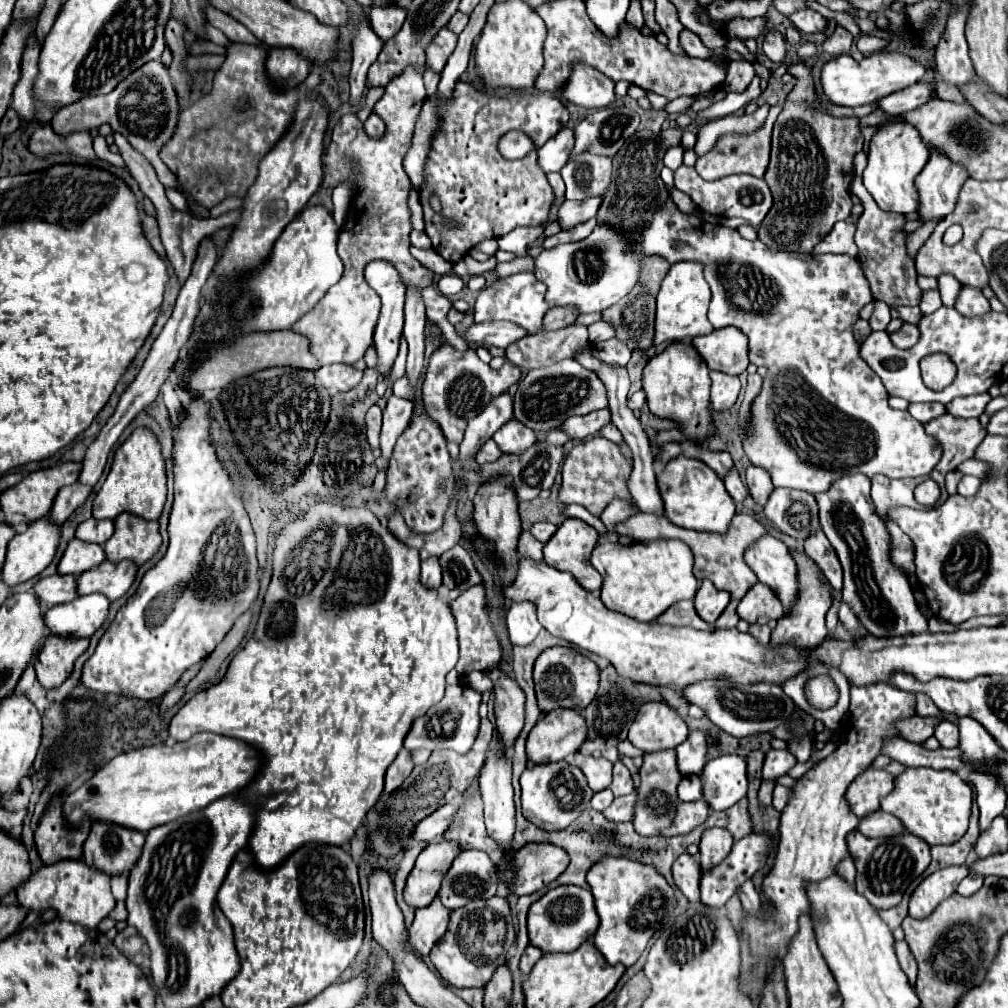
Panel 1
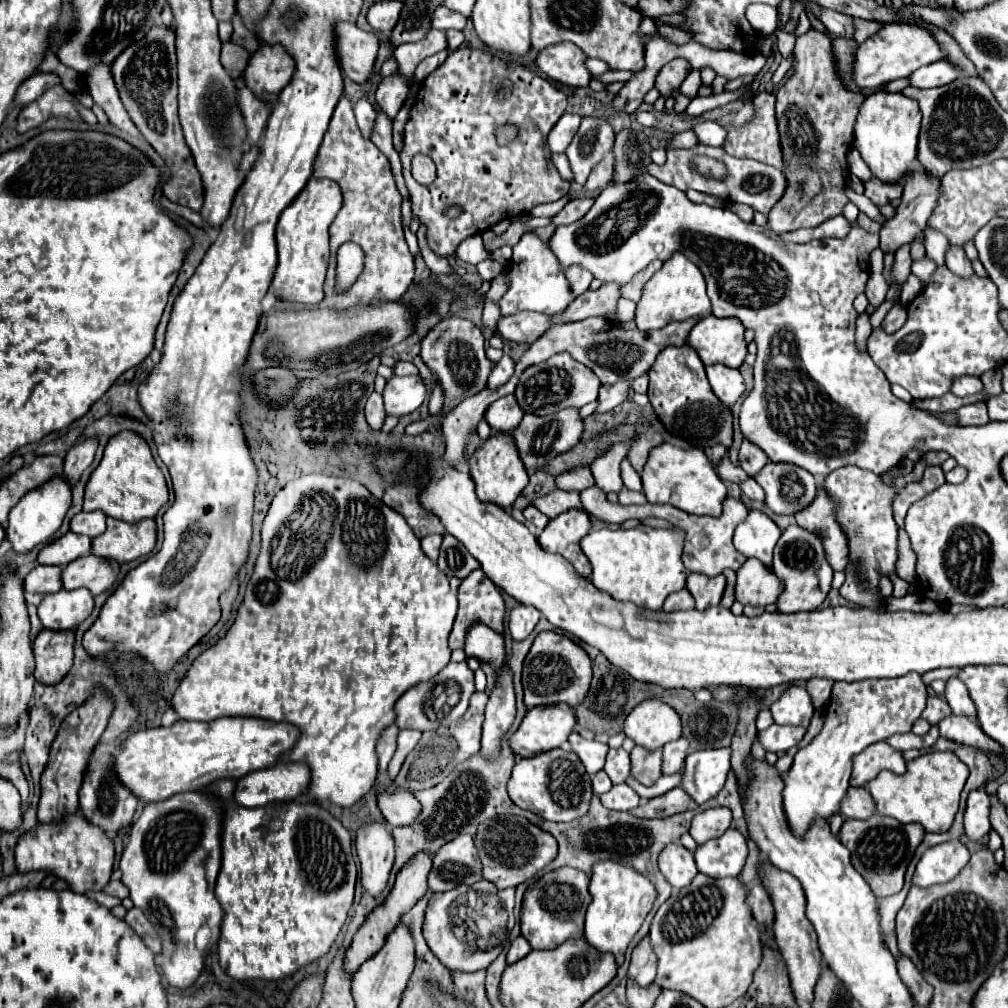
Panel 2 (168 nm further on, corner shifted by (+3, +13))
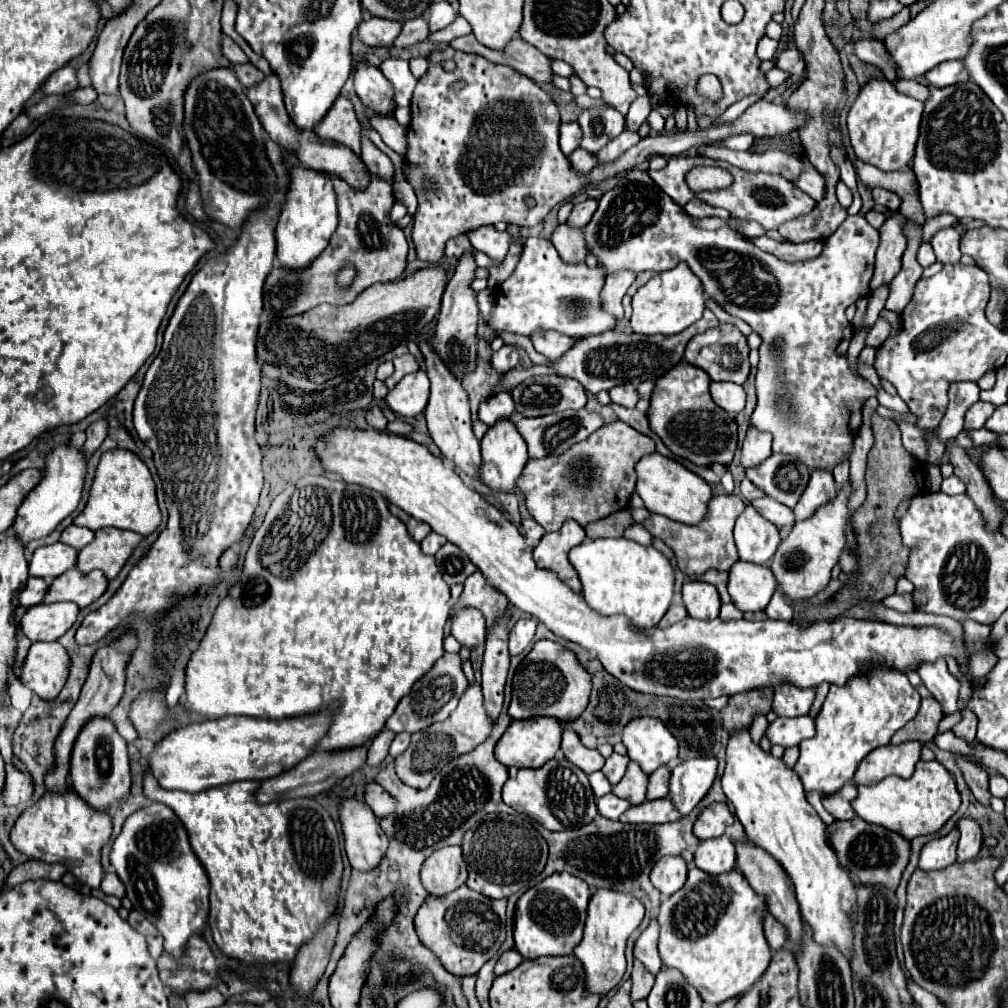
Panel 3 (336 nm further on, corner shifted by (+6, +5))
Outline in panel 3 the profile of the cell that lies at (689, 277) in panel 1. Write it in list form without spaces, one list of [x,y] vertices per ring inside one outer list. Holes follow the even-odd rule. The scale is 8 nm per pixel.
[[[679,263],[677,267],[655,275],[633,295],[631,329],[641,335],[675,335],[701,319],[703,309],[705,299],[701,281],[689,271],[689,267],[685,267],[685,263]]]

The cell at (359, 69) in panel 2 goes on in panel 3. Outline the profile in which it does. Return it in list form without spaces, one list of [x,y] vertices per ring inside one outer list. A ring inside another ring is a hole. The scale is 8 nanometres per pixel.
[[[357,59],[353,81],[355,93],[363,105],[379,111],[381,115],[387,115],[393,109],[393,87],[377,67],[369,65],[365,59]]]

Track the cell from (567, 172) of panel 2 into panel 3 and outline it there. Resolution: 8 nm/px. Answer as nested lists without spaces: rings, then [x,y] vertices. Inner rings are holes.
[[[577,149],[575,153],[571,153],[567,159],[573,165],[573,169],[577,173],[581,173],[581,175],[587,175],[595,167],[595,157],[587,155],[587,151],[581,151],[581,149]]]

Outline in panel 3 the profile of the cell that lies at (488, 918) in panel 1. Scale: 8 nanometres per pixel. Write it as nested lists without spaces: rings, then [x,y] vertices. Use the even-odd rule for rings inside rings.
[[[461,885],[445,897],[429,895],[415,915],[415,931],[421,943],[439,957],[449,973],[463,977],[471,975],[471,969],[479,971],[499,951],[499,935],[505,931],[505,909],[507,899],[495,901]]]

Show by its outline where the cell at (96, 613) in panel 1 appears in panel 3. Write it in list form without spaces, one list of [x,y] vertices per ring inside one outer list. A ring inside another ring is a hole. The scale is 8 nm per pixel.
[[[39,603],[21,619],[23,633],[35,641],[57,641],[77,621],[79,607],[75,603]]]

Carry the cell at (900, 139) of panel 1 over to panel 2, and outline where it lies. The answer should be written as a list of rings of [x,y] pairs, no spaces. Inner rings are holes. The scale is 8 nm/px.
[[[880,89],[864,99],[854,127],[854,147],[868,163],[874,177],[886,183],[896,183],[912,167],[912,163],[916,161],[920,119],[922,115],[920,115],[918,103],[902,93],[888,93]]]

